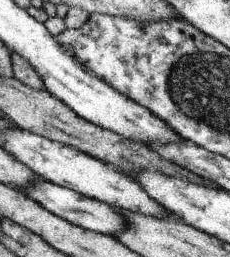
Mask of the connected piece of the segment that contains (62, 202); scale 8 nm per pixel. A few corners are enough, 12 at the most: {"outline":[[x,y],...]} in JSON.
{"outline":[[39,181],[19,190],[47,212],[112,237],[126,226],[120,210]]}

